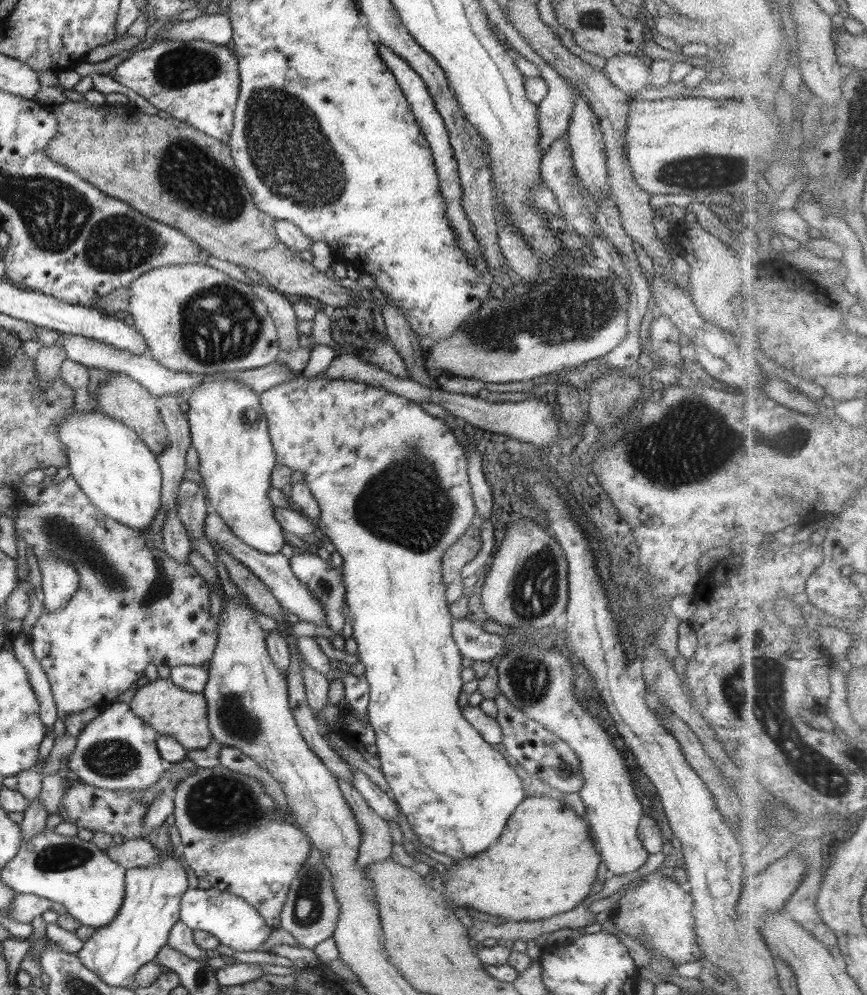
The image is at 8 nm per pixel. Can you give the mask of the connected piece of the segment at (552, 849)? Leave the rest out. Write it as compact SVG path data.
M530 796L525 797L522 802L516 807L516 810L512 813L512 816L507 820L508 824L502 831L502 836L498 837L498 840L486 848L486 852L482 850L477 855L471 857L464 857L462 860L455 860L454 866L448 868L446 872L446 878L443 879L443 885L445 892L448 892L447 904L453 904L455 908L459 908L456 912L457 915L466 914L466 908L473 908L484 914L490 914L490 916L500 916L500 918L506 918L507 921L522 922L522 921L534 921L544 920L563 912L568 912L573 908L576 908L583 900L589 896L594 882L597 881L598 866L600 866L601 854L596 851L597 846L594 845L594 841L588 833L586 823L580 819L577 811L574 810L565 801L558 800L556 798L550 798L546 796Z

